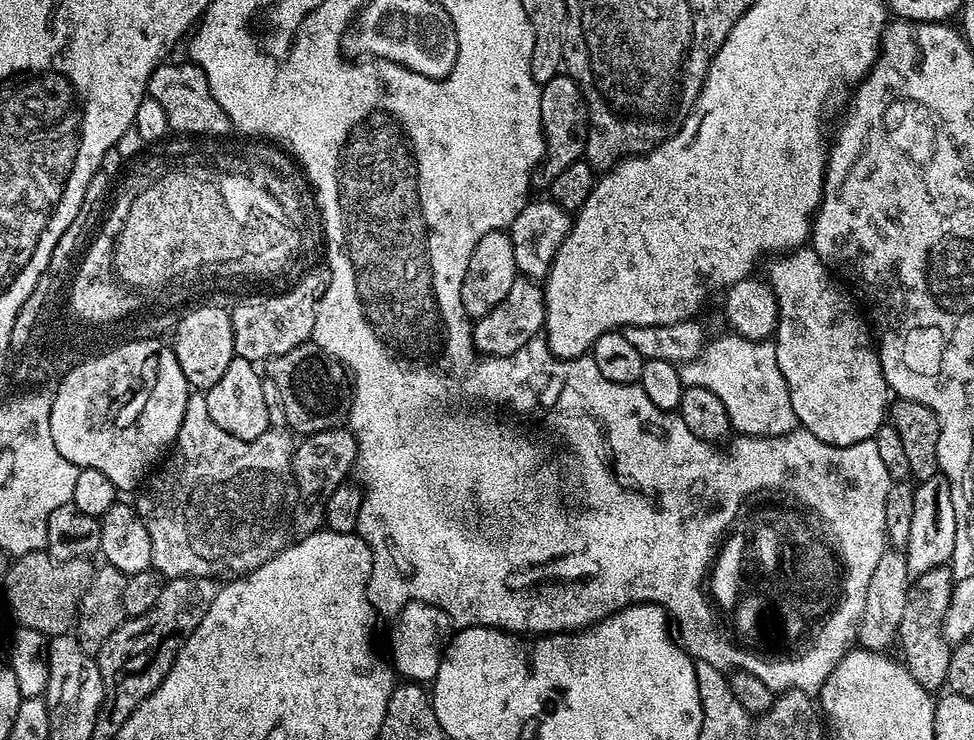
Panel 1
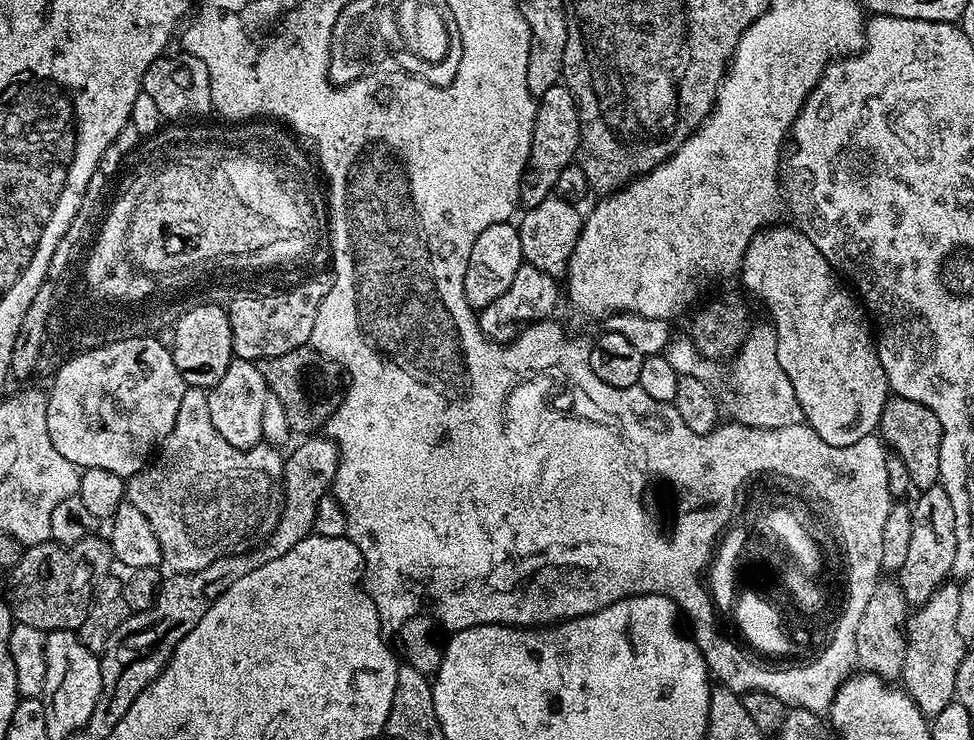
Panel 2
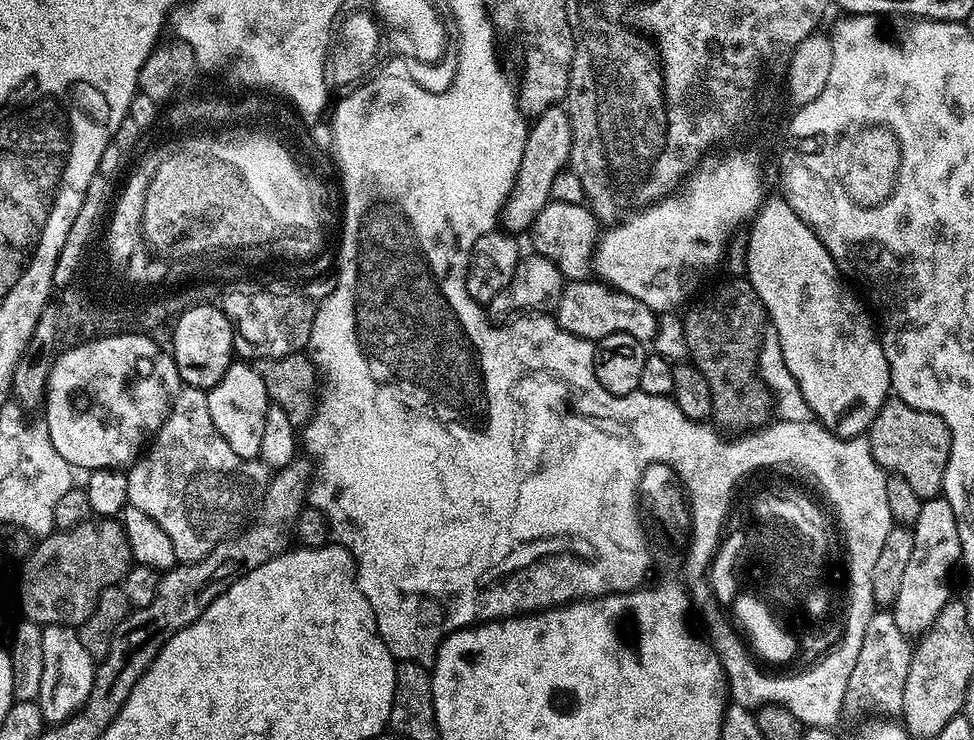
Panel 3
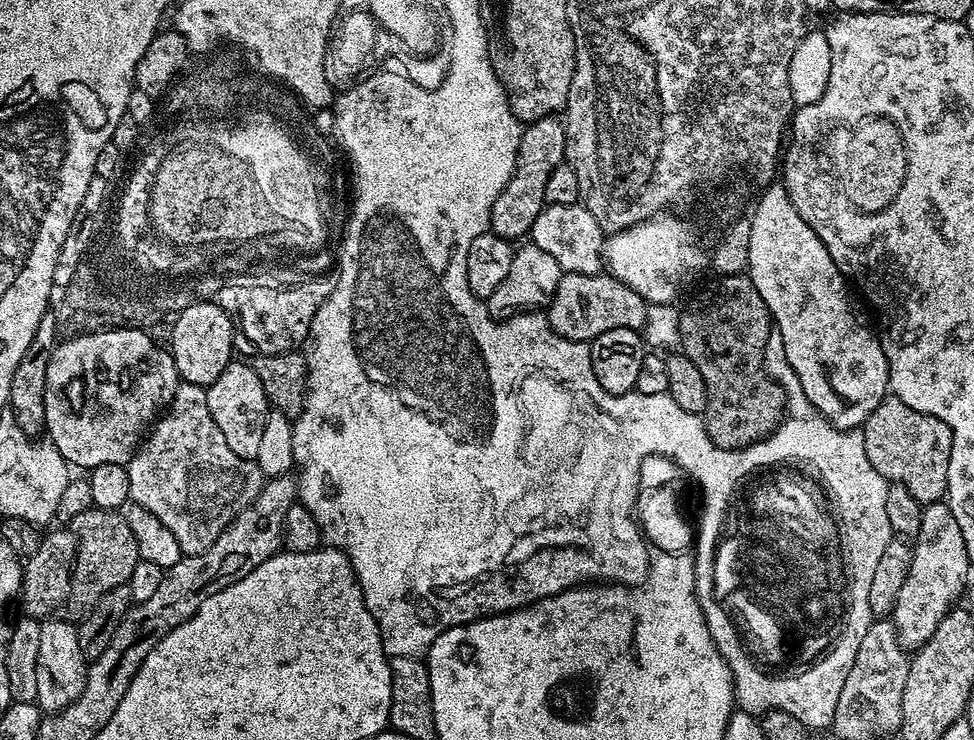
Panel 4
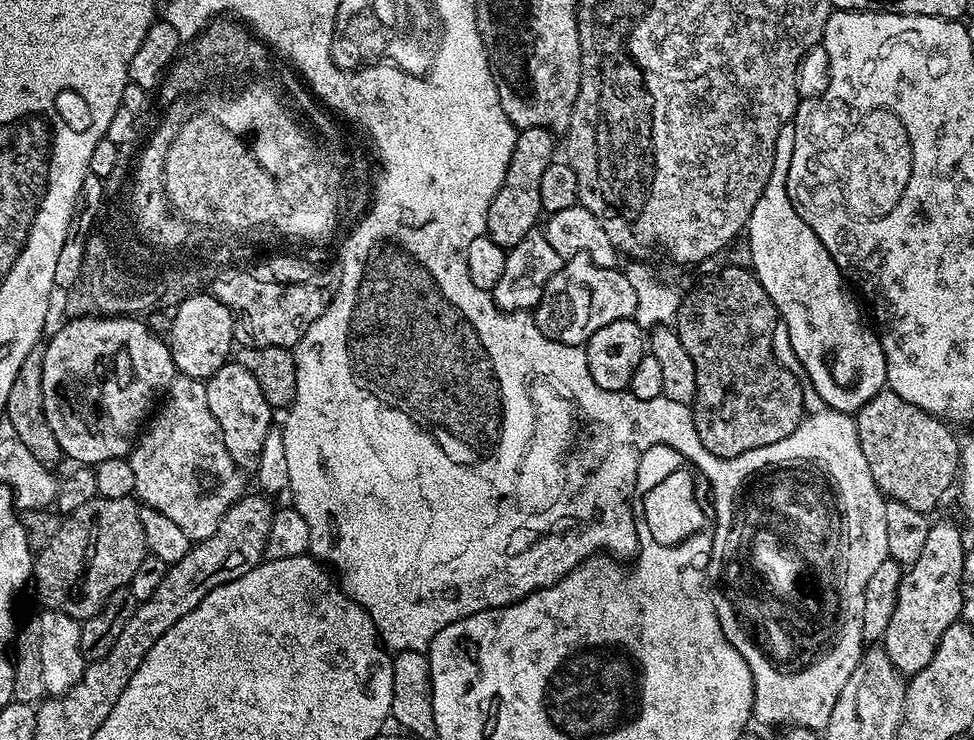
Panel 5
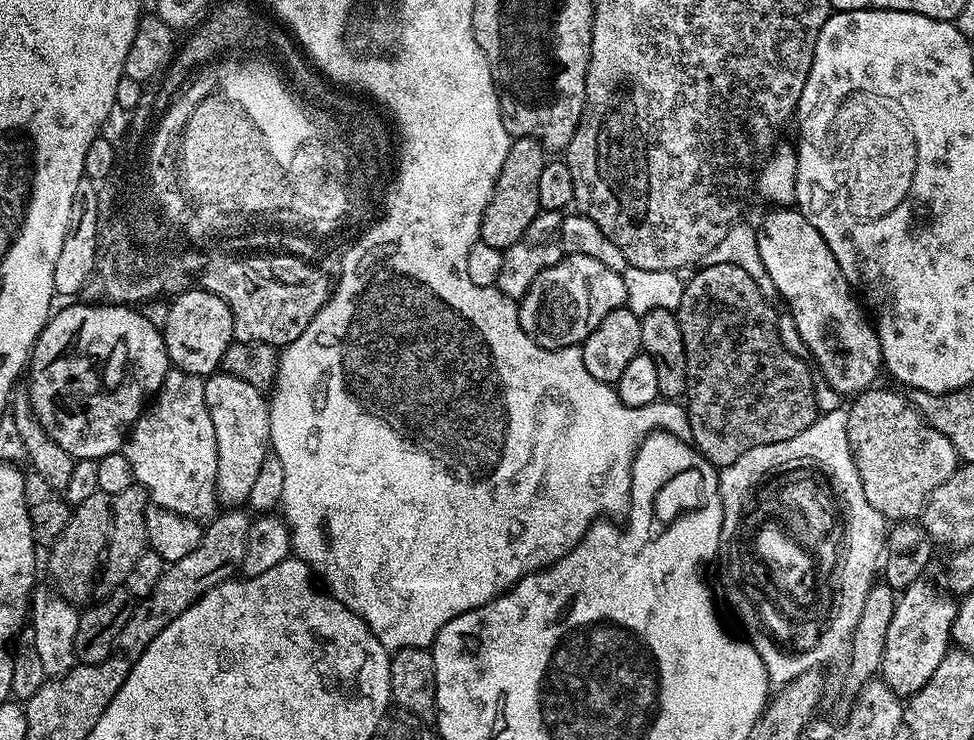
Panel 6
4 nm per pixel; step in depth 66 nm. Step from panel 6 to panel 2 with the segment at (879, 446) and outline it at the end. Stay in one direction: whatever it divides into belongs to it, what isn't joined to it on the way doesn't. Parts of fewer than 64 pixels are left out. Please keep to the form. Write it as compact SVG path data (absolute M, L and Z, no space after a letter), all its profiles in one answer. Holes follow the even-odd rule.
M889 395L884 403L878 425L879 435L890 449L891 455L902 458L906 470L910 470L912 488L923 490L932 488L940 482L940 447L942 446L942 422L938 422L938 414L922 402L914 402L910 398Z

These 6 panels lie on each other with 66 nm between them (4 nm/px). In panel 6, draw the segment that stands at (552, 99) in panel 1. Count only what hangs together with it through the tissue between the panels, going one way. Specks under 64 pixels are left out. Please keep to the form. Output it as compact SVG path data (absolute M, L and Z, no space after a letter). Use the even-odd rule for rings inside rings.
M518 136L513 139L510 150L506 154L506 162L496 179L490 202L482 214L480 239L486 242L486 246L494 246L503 250L514 246L514 242L518 242L518 238L522 238L522 234L526 234L526 226L530 226L530 222L534 222L534 218L541 212L538 200L538 178L541 177L545 163L544 147L537 140L531 140L529 136Z

